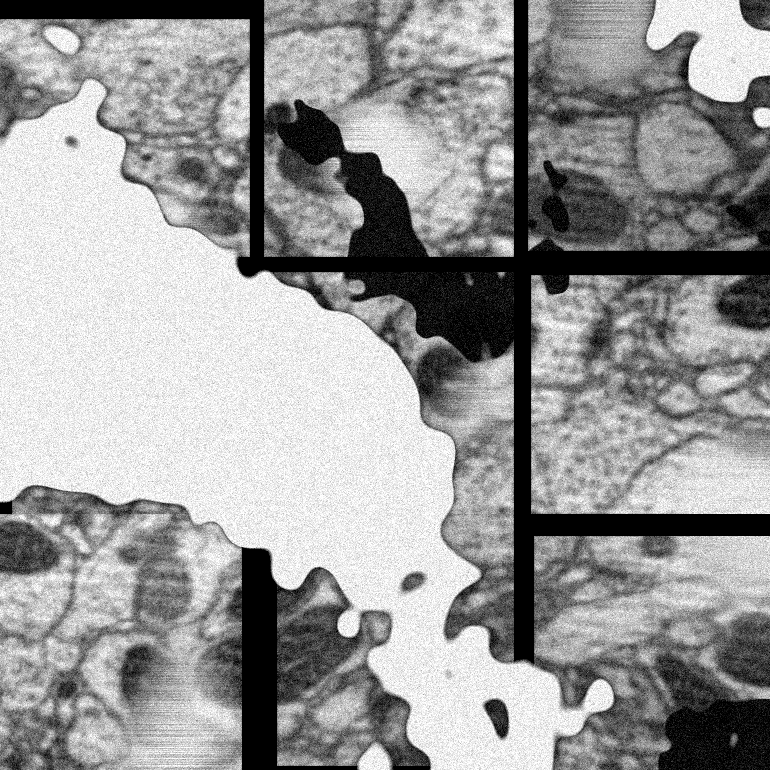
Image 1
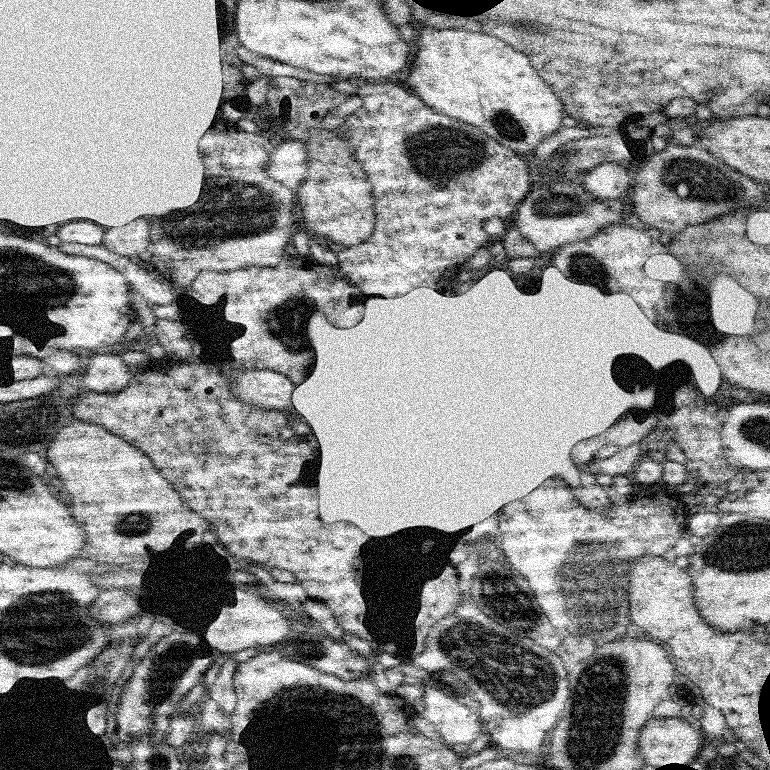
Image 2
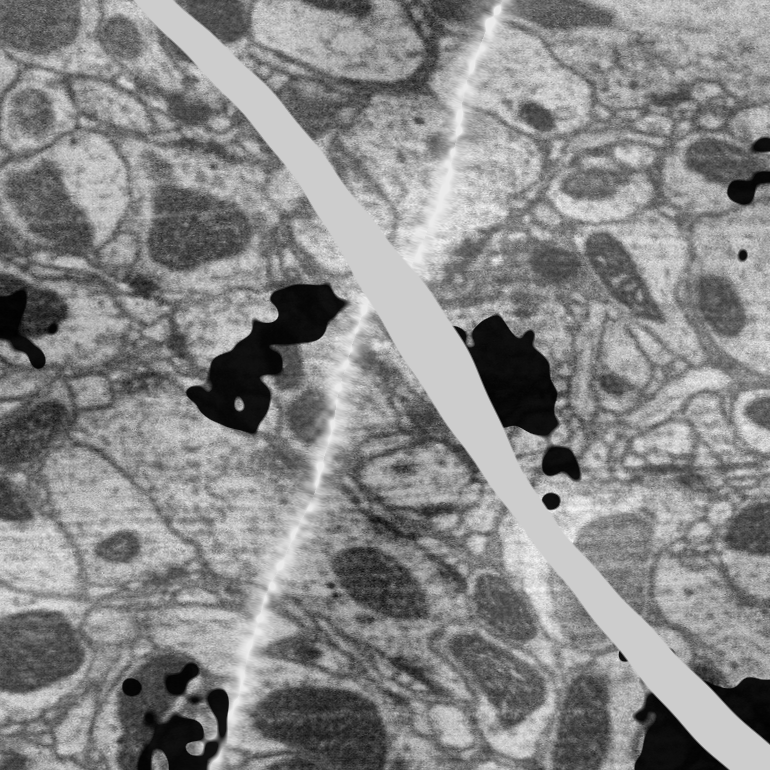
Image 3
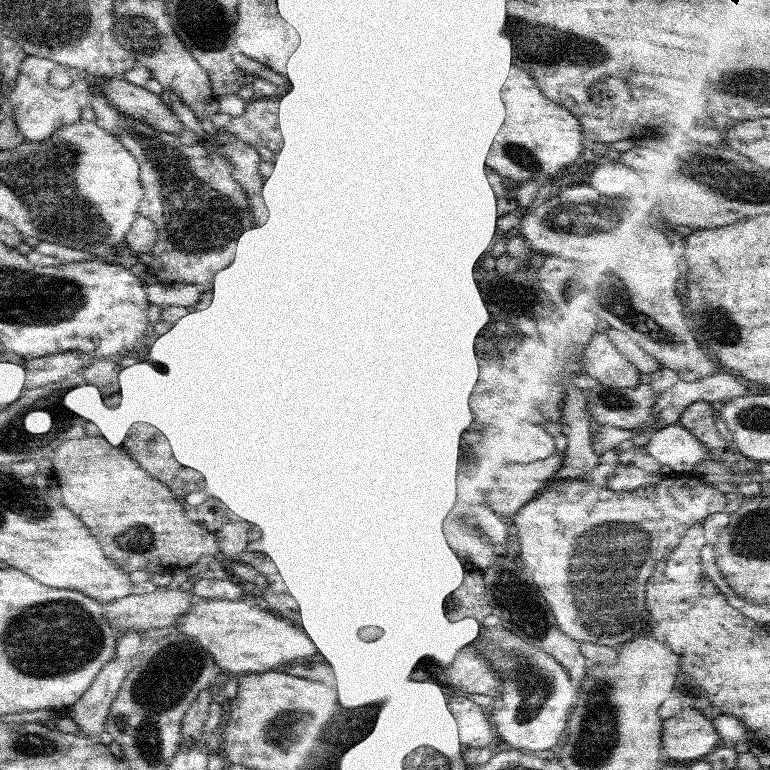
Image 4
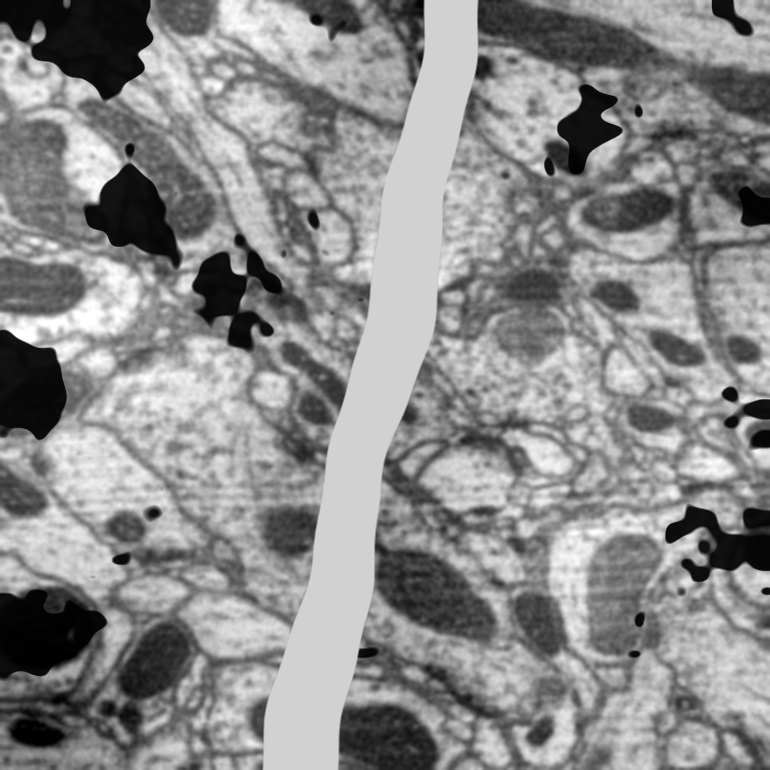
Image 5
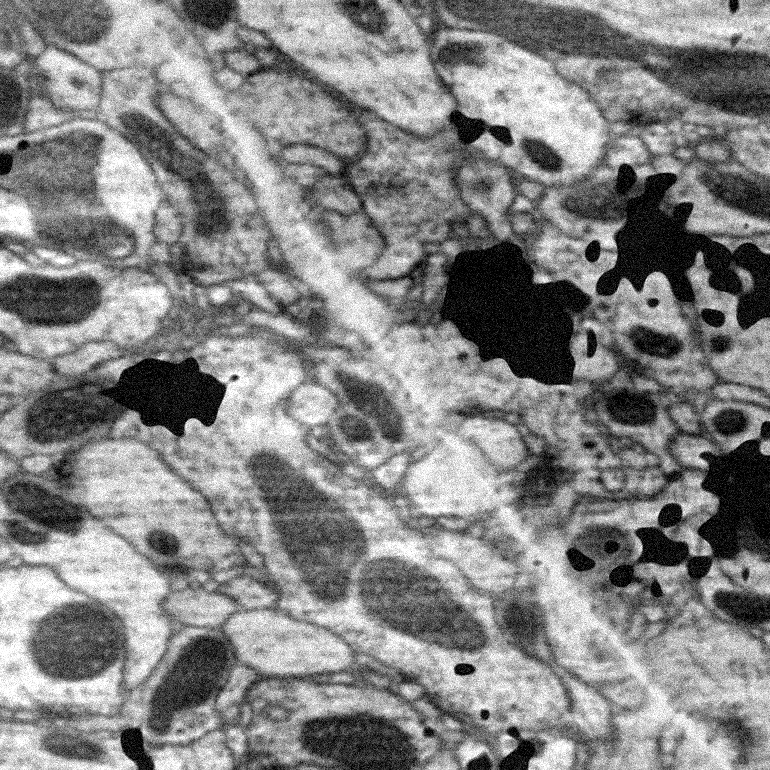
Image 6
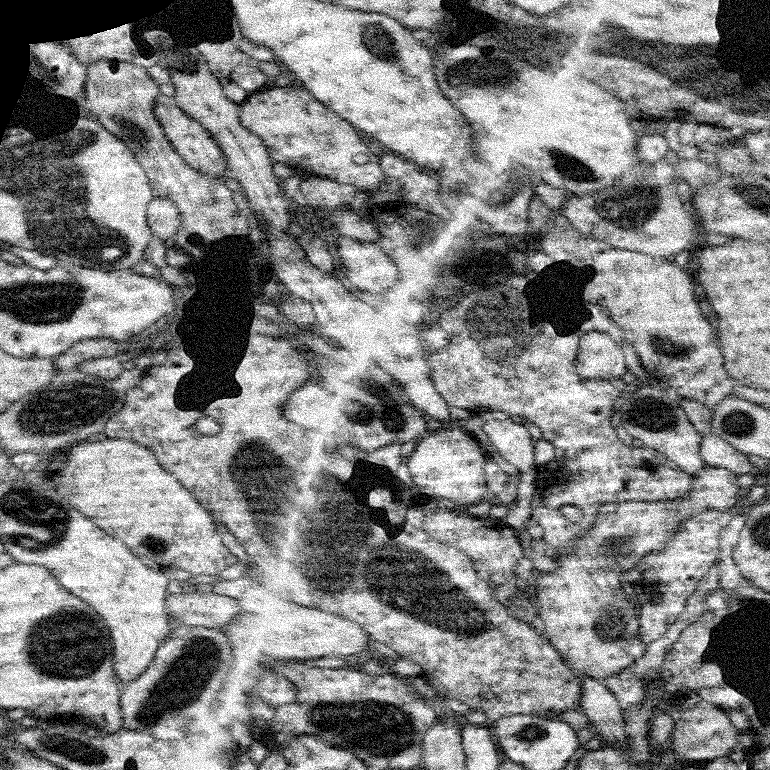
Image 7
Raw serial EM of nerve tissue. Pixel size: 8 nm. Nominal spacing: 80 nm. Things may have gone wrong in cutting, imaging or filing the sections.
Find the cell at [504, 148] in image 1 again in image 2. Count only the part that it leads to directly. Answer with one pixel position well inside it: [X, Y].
[289, 163]

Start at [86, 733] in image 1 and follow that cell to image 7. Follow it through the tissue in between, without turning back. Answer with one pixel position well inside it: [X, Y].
[704, 732]

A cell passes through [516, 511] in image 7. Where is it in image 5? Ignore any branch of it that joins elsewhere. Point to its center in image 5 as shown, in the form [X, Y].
[546, 456]

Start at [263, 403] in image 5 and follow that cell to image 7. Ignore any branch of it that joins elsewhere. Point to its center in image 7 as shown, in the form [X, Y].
[312, 407]

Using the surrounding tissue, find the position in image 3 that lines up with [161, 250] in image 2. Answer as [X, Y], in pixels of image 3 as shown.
[143, 271]

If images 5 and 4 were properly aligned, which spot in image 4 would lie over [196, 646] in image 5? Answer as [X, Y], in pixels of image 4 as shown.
[217, 660]

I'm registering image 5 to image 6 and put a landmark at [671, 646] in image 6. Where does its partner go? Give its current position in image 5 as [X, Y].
[684, 656]

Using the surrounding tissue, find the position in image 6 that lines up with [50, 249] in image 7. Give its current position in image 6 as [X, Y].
[63, 249]

